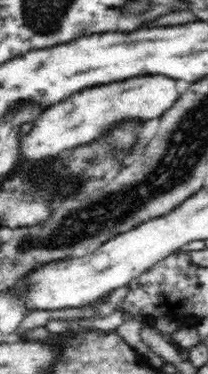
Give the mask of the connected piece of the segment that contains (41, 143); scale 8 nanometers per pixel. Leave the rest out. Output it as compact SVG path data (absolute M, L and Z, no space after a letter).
M161 74L133 78L117 84L100 85L89 90L80 90L65 100L52 104L41 112L33 121L33 128L20 138L20 156L25 160L41 160L49 156L57 156L63 150L75 148L79 144L87 144L109 128L113 128L121 120L141 118L151 120L161 116L167 108L171 108L177 100L177 86L173 80Z

